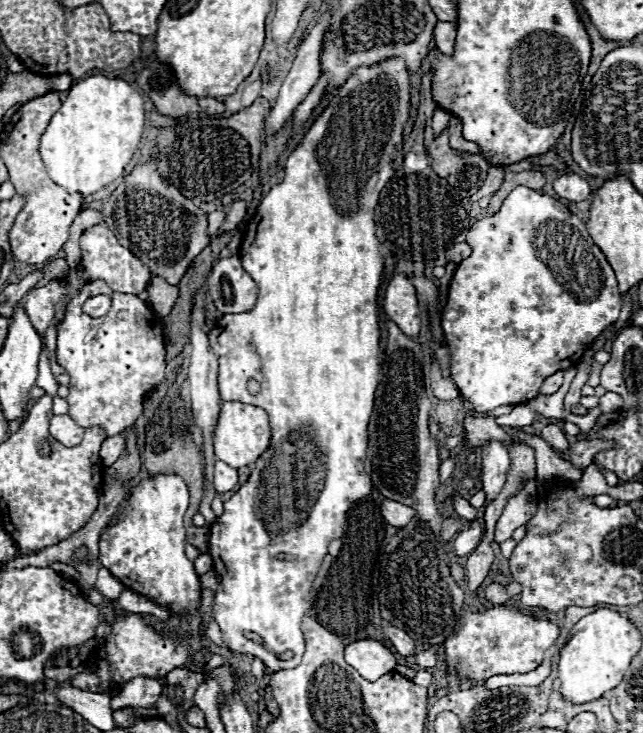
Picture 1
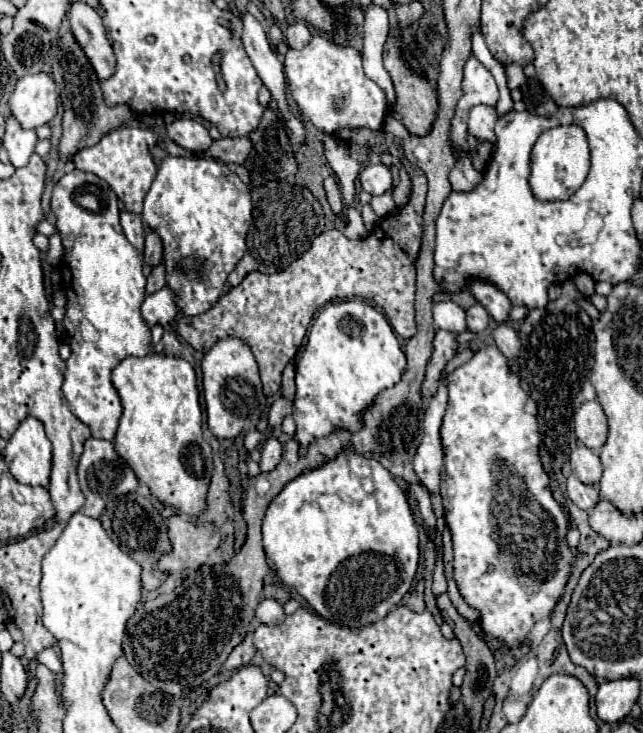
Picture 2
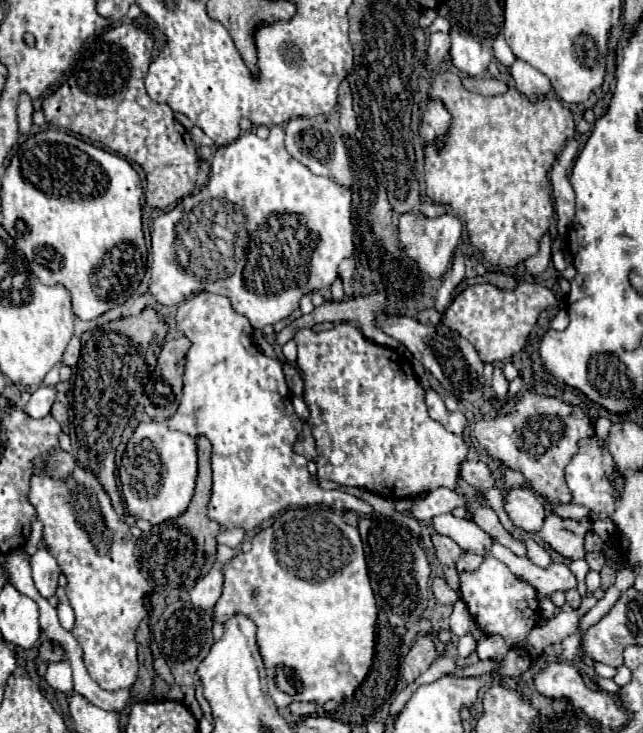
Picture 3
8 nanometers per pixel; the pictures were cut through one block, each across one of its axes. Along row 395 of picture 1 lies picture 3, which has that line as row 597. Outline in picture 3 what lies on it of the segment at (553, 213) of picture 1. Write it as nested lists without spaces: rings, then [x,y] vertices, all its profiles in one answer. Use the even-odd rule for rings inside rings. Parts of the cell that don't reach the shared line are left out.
[[[486,554],[478,570],[460,572],[460,598],[466,602],[468,614],[474,618],[474,622],[480,626],[480,630],[486,636],[500,634],[506,640],[508,648],[516,650],[520,656],[528,654],[526,638],[530,630],[536,628],[542,620],[540,600],[538,600],[536,588],[530,582],[512,574],[508,566],[498,558]],[[528,606],[530,606],[530,616],[524,616]]]

